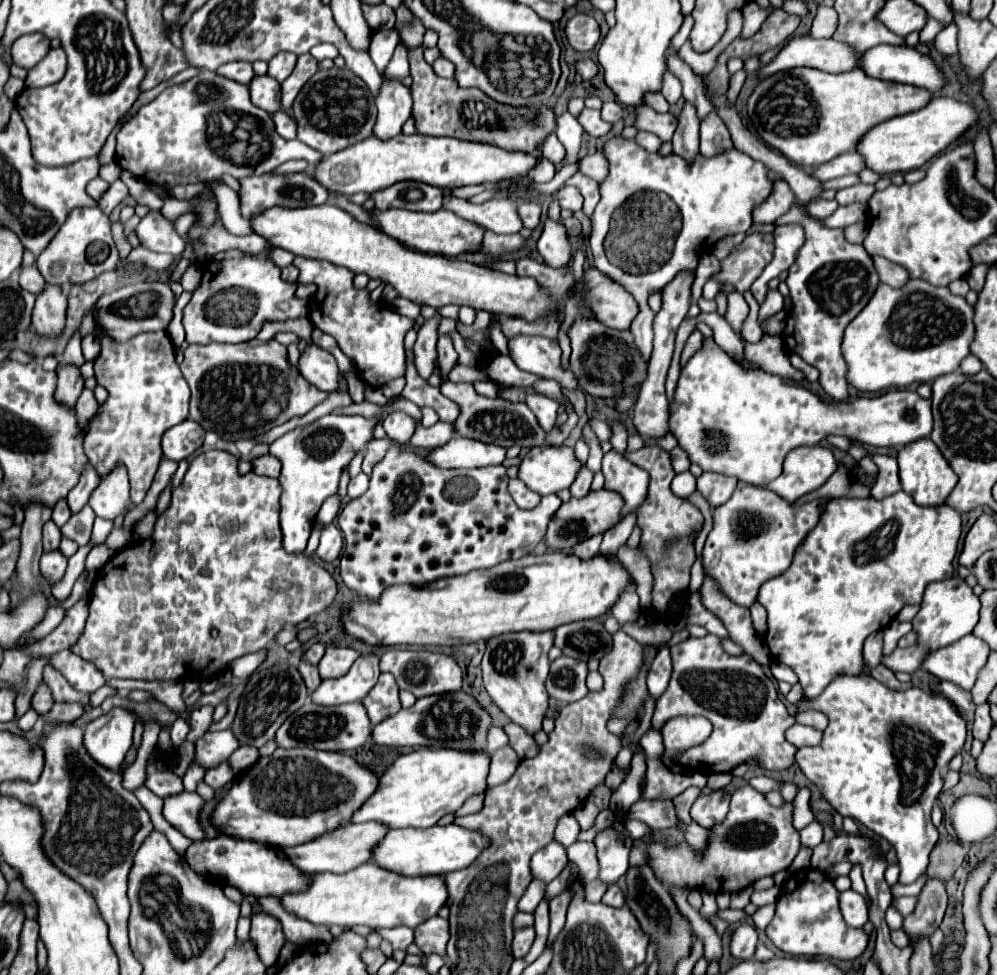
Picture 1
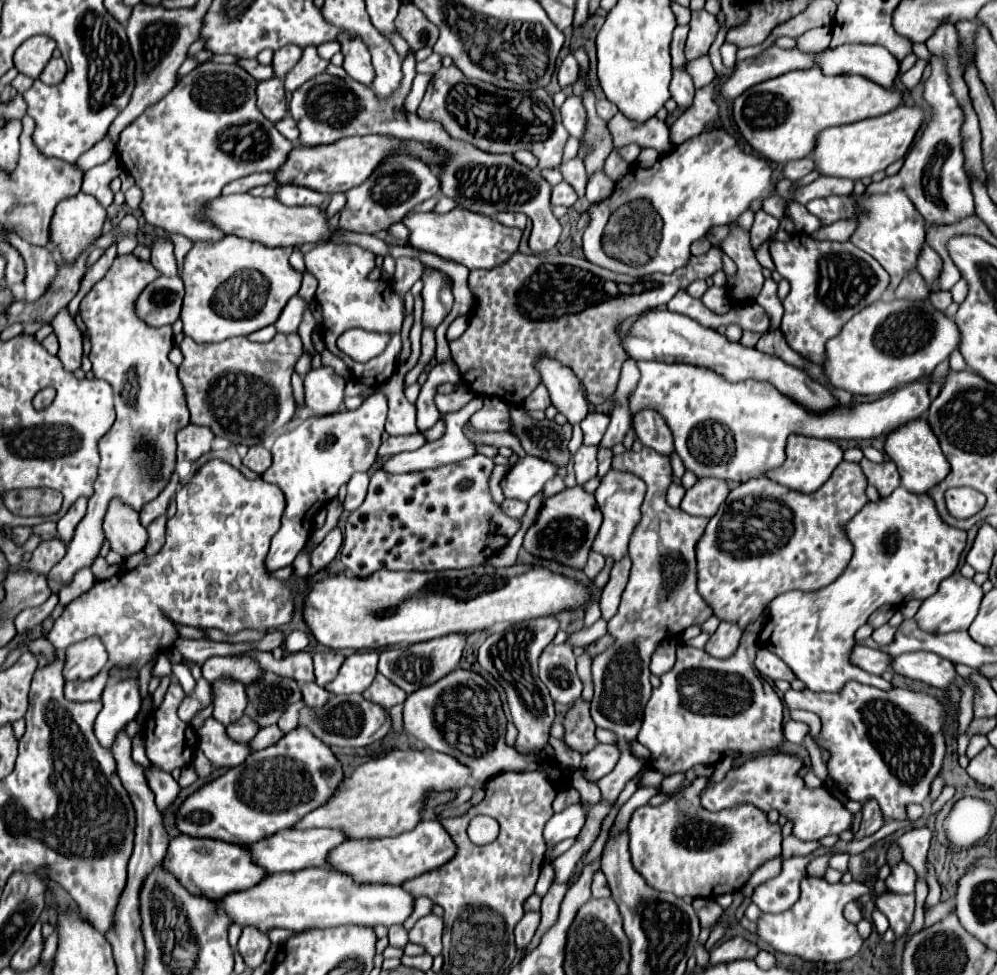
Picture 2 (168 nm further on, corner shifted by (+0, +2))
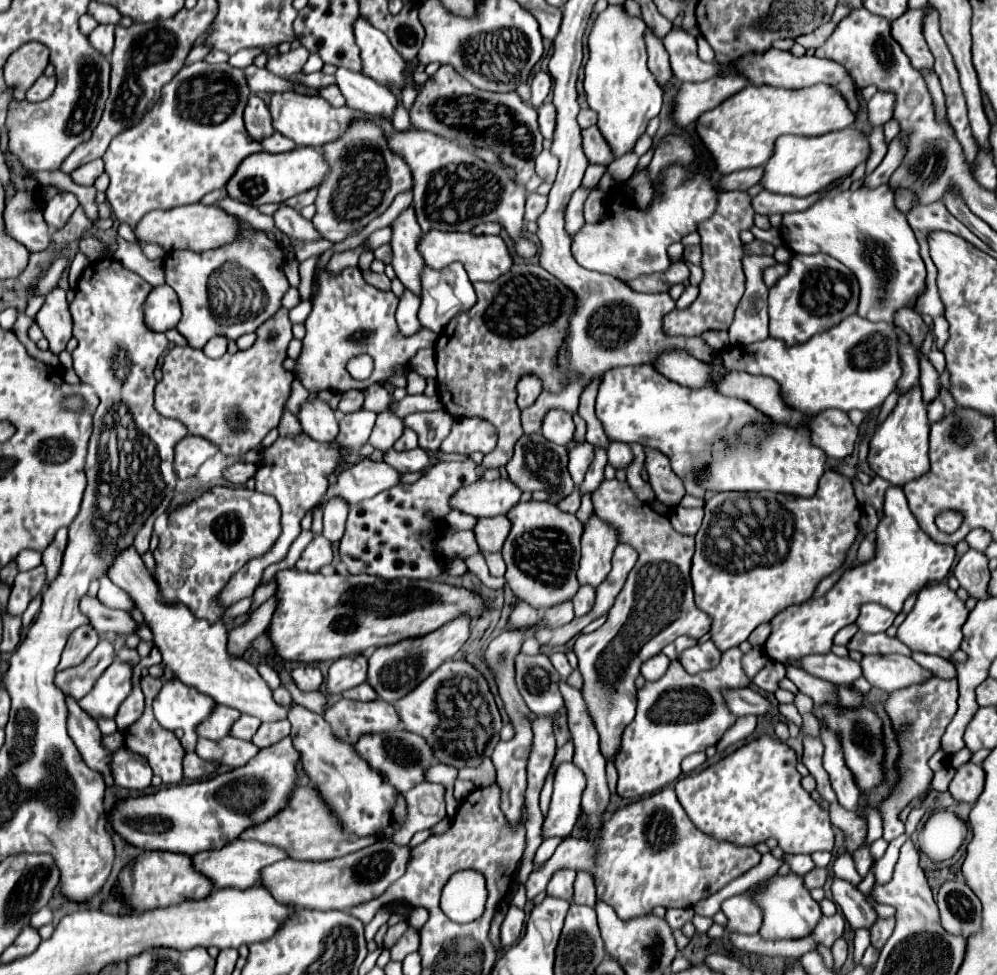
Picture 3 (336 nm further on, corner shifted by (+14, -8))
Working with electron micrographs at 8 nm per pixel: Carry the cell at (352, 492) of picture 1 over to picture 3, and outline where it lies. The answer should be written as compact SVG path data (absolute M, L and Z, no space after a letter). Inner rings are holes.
M330 499L324 505L324 531L322 535L328 541L340 541L344 535L344 525L348 517L348 503L344 499Z

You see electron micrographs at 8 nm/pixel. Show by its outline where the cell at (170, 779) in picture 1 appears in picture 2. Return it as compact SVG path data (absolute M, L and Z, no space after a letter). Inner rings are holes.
M136 735L136 737L132 739L132 757L134 757L134 761L140 763L144 769L150 765L150 761L148 761L148 757L146 757L146 753L144 753L144 739L142 739L140 735Z

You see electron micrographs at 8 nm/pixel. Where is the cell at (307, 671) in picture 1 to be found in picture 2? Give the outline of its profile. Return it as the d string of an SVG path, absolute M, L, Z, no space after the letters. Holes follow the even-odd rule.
M308 683L308 685L302 685L302 697L308 707L324 707L330 699L330 693L318 687L316 683Z

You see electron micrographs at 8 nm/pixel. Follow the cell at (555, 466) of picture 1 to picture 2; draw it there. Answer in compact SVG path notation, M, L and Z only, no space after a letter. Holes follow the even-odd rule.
M526 455L506 471L504 479L500 481L500 487L506 499L528 501L554 475L556 475L554 465L548 465L548 461L540 461L536 457Z

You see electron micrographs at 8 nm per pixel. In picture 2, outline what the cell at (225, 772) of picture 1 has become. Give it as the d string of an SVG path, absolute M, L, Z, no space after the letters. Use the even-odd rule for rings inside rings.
M212 717L206 719L204 727L198 731L198 747L210 759L210 763L218 767L236 767L250 755L250 747L232 741L226 727L212 721Z

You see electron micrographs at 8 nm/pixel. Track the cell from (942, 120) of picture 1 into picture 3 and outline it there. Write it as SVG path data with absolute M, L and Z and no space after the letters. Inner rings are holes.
M854 127L826 133L820 137L782 135L776 141L776 149L774 149L772 159L764 167L766 175L760 185L772 193L806 197L806 195L818 193L822 189L828 189L830 185L850 177L852 171L860 163L868 161L868 157L870 157L868 135L854 129Z

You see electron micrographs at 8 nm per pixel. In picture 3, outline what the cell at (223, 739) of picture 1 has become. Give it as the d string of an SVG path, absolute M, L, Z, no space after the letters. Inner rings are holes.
M242 715L242 717L232 725L230 735L232 735L232 737L238 737L238 739L250 741L258 727L260 727L260 721L258 721L256 717L252 717L252 715Z

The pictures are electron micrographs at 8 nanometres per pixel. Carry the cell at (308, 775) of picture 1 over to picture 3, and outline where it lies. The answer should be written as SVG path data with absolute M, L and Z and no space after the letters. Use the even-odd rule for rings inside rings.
M286 737L266 749L260 749L254 759L228 773L202 783L174 785L146 797L120 801L108 819L122 839L144 851L158 849L186 855L212 851L236 841L246 827L264 823L270 815L282 811L286 799L290 799L290 791L298 785L298 761L298 749L292 745L292 739Z

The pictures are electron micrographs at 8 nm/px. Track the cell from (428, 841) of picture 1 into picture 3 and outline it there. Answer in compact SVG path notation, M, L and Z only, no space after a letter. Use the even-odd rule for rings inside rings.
M378 841L366 849L350 853L346 857L328 861L296 861L284 859L262 871L262 885L286 905L296 905L316 911L346 911L354 905L366 903L382 895L394 881L398 881L406 863L410 863L410 845L396 845L392 841Z

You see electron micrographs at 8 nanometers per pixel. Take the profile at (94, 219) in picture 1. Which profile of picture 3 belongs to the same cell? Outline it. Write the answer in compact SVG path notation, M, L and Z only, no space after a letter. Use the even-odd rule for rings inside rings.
M60 193L54 199L50 199L44 209L44 219L48 227L62 229L68 223L70 215L76 211L76 207L78 207L78 199L72 193Z

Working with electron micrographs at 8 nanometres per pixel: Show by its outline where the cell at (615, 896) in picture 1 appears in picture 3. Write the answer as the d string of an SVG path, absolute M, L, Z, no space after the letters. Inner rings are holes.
M558 871L548 883L546 893L572 903L574 901L574 881L576 881L576 871Z

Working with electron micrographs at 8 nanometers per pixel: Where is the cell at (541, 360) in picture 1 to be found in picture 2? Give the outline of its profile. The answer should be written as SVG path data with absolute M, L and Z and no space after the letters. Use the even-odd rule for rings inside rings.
M540 357L540 361L536 361L536 369L540 369L542 383L548 387L552 405L558 413L562 413L570 425L580 423L588 413L588 401L578 377L550 357Z

